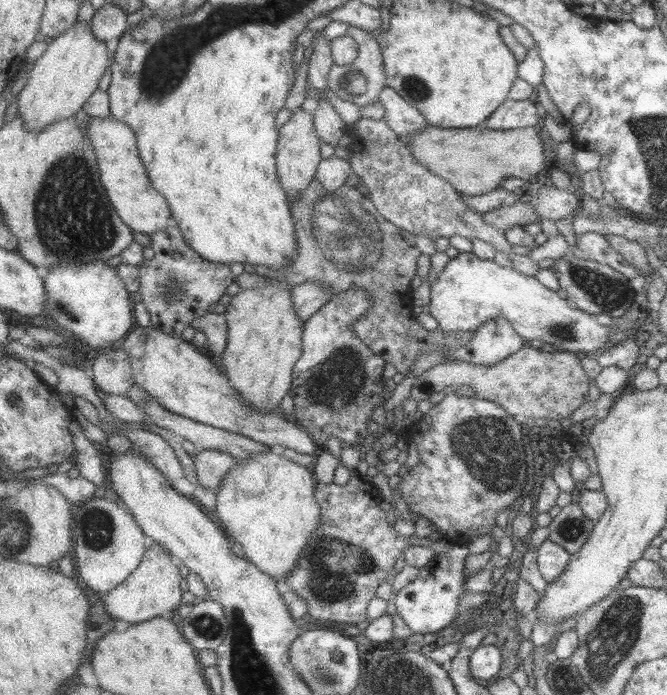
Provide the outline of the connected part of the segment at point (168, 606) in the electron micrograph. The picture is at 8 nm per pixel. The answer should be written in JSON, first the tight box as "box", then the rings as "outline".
{"box":[104,543,183,625],"outline":[[[149,543],[138,568],[132,571],[124,582],[112,588],[104,596],[106,612],[118,620],[129,622],[130,625],[142,623],[154,617],[171,616],[173,610],[182,605],[183,591],[180,588],[180,581],[183,576],[180,574],[179,565],[180,563],[160,545]]]}

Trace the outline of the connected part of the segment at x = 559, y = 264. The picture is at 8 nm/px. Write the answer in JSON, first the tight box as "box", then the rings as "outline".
{"box":[552,257,635,321],"outline":[[[563,257],[552,262],[552,269],[559,280],[560,292],[568,304],[589,315],[612,321],[621,317],[632,304],[635,292],[629,280],[610,268],[593,260],[580,260],[580,258]]]}

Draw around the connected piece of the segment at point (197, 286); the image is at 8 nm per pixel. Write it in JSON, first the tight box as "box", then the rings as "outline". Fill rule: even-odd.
{"box":[137,218,235,337],"outline":[[[173,218],[162,232],[150,234],[150,248],[154,250],[153,259],[144,258],[137,266],[140,298],[150,319],[148,326],[180,337],[184,328],[190,326],[196,317],[210,312],[210,305],[220,302],[227,286],[235,278],[229,266],[205,261],[190,248]]]}

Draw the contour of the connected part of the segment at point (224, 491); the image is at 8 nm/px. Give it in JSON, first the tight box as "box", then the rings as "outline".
{"box":[216,449,320,582],"outline":[[[270,449],[236,463],[216,491],[216,518],[233,542],[242,545],[245,559],[276,582],[294,569],[310,535],[320,523],[315,500],[316,478],[310,467]]]}

